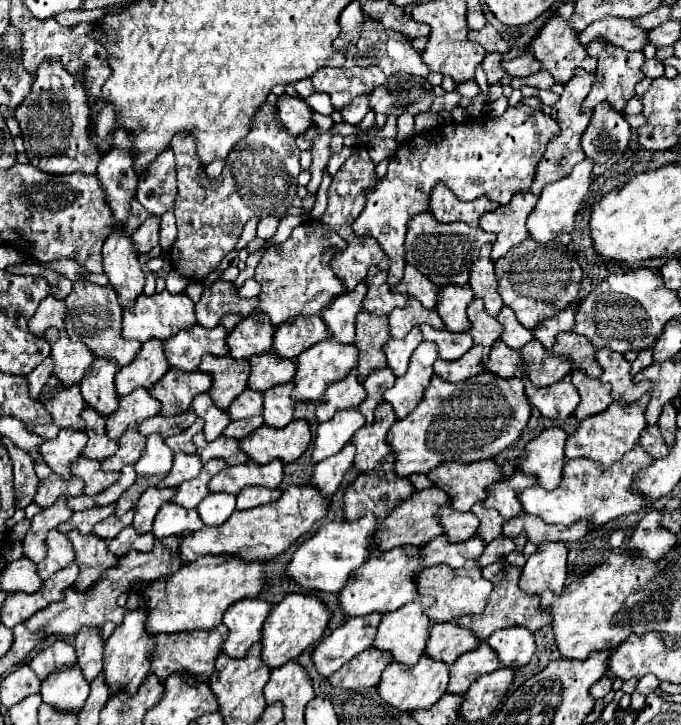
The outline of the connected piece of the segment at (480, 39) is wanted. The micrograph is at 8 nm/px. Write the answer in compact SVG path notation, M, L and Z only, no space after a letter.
M486 23L486 27L482 27L480 31L470 31L468 37L470 37L470 41L480 43L488 53L492 53L492 51L506 53L506 51L510 49L510 47L506 45L506 41L500 37L500 33L498 33L492 25L488 25L488 23Z

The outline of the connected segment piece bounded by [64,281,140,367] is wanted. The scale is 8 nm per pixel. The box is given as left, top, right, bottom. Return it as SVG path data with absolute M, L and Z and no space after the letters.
M74 283L72 293L66 297L66 335L70 341L82 341L94 355L104 359L114 359L120 367L130 363L138 353L138 341L124 341L122 331L122 307L118 307L118 297L108 287L92 285L92 283Z

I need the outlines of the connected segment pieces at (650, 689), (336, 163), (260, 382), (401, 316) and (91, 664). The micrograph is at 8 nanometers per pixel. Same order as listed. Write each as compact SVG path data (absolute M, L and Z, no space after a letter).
M646 675L646 677L642 677L642 679L638 681L636 691L644 693L644 695L650 695L650 693L654 693L658 687L660 687L660 681L658 681L654 675Z
M344 146L342 151L333 155L328 162L327 168L332 176L334 176L340 169L345 160L352 154L352 148Z
M262 353L250 357L250 377L248 389L266 391L274 385L288 383L294 377L294 361L278 359L274 353Z
M410 297L404 309L394 309L388 315L388 323L390 323L390 335L398 339L406 337L412 327L418 327L422 323L430 325L432 329L442 329L442 321L438 319L438 313L426 311L422 303L418 303L418 299L410 299Z
M82 627L82 631L78 631L74 641L76 665L82 669L88 683L92 683L102 671L102 647L104 639L100 637L100 629L94 631L90 627Z

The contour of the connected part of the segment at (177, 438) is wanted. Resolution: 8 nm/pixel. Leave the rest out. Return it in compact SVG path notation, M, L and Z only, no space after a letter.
M196 419L194 425L190 425L184 433L180 435L174 435L174 437L168 437L166 439L166 445L174 451L174 453L194 453L194 445L192 445L192 437L196 433L202 431L202 419Z

